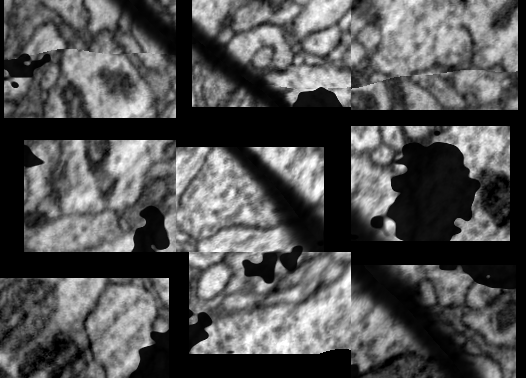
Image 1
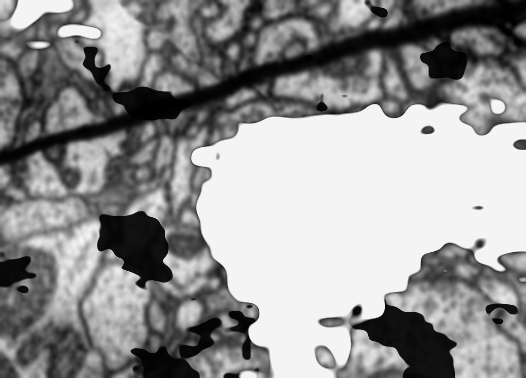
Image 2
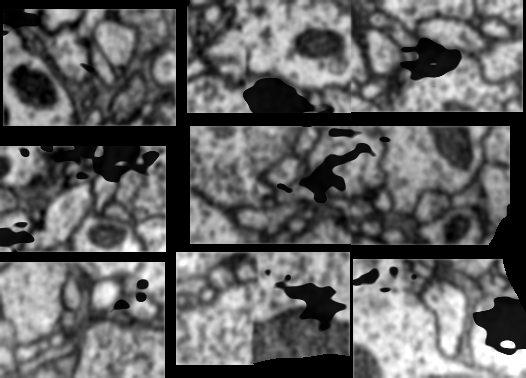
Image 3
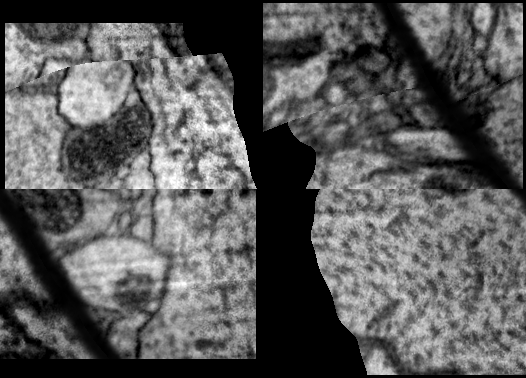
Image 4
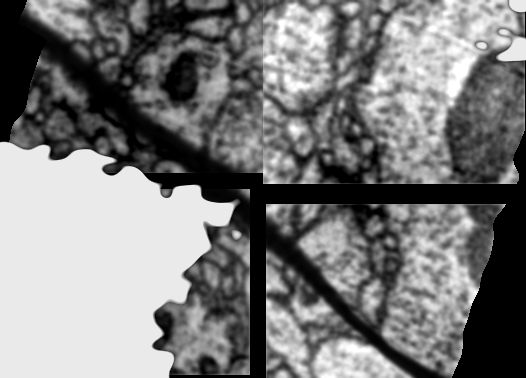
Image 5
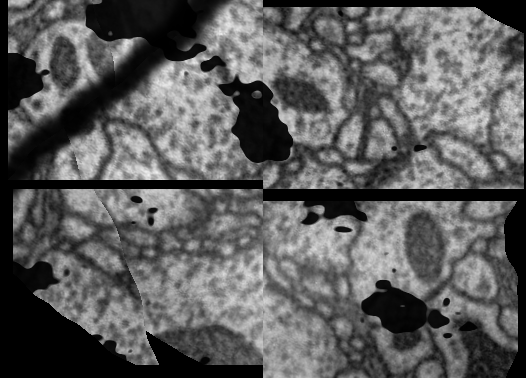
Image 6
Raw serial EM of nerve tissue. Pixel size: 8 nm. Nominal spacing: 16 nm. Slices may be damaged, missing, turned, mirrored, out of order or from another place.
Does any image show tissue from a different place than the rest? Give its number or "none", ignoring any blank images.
4

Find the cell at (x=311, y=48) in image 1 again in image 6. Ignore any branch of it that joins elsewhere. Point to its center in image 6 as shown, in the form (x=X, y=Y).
(x=330, y=30)

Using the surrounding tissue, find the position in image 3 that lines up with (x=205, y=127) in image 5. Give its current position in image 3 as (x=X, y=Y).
(x=272, y=73)

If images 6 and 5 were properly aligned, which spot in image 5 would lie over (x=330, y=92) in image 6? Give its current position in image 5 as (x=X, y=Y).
(x=170, y=56)

